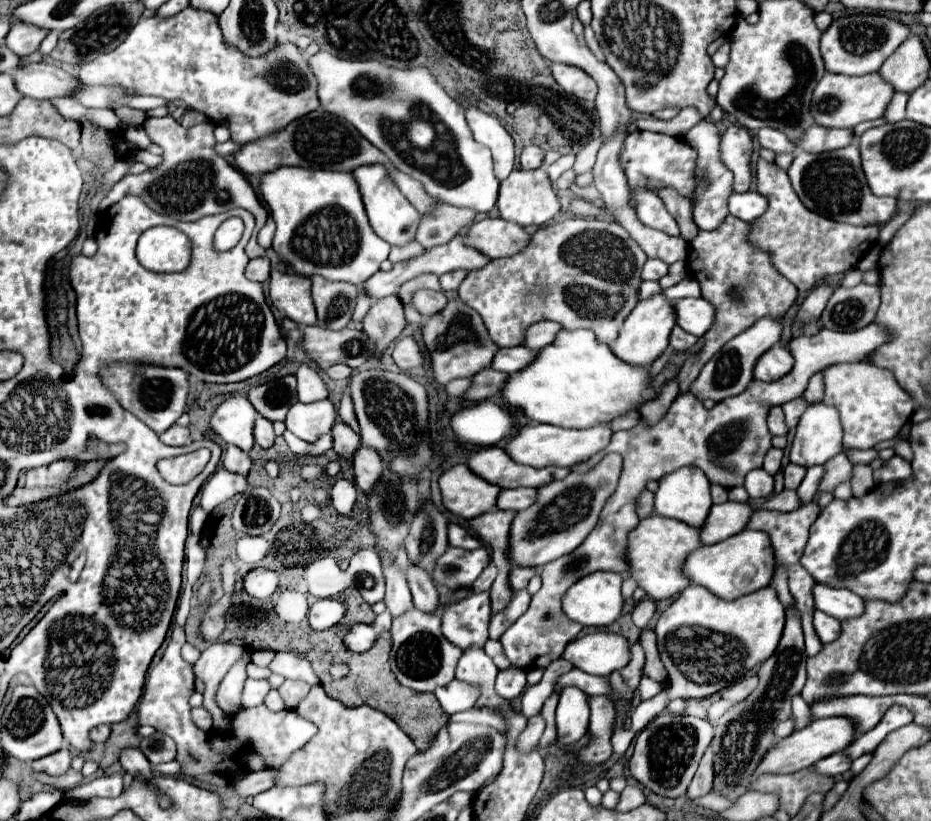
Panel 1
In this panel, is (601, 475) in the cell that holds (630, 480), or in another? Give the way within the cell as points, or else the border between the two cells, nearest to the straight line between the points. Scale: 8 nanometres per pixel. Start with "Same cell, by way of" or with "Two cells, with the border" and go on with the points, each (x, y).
Two cells, with the border (575, 550), (597, 526), (601, 511), (607, 504), (607, 501), (613, 496), (621, 476), (623, 458), (619, 452), (610, 452), (601, 459)

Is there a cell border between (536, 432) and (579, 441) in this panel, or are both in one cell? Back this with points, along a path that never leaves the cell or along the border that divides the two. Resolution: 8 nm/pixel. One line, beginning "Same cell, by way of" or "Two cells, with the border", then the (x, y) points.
Same cell, by way of (536, 445)

